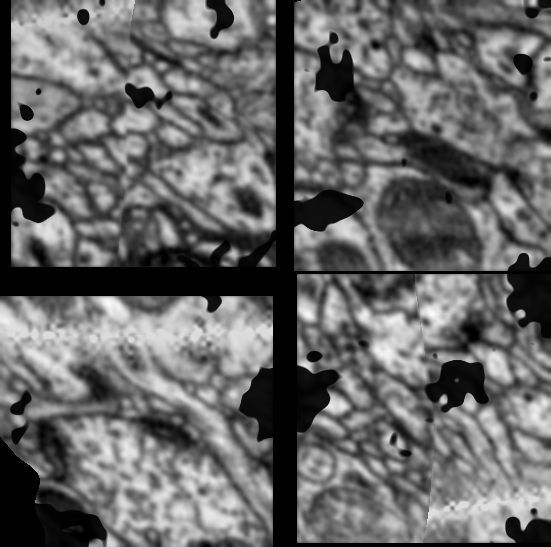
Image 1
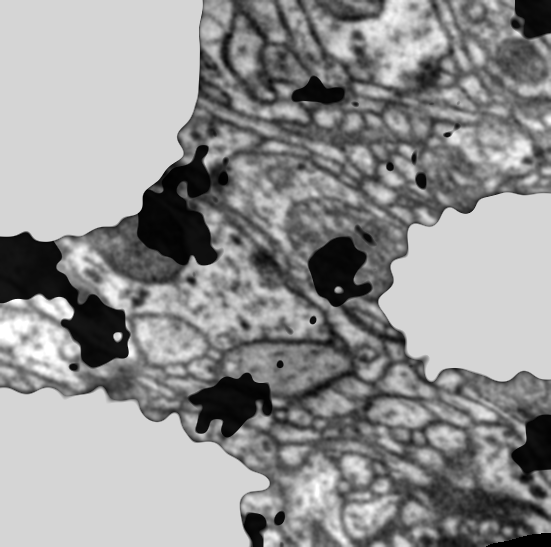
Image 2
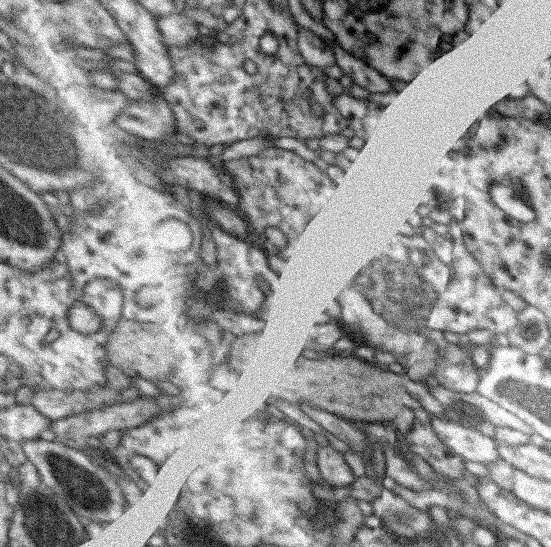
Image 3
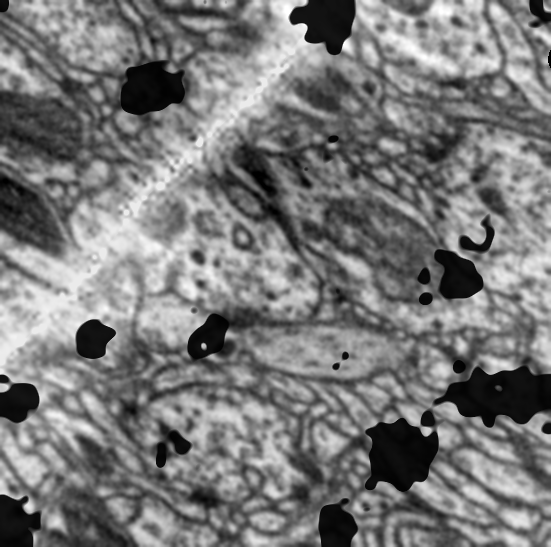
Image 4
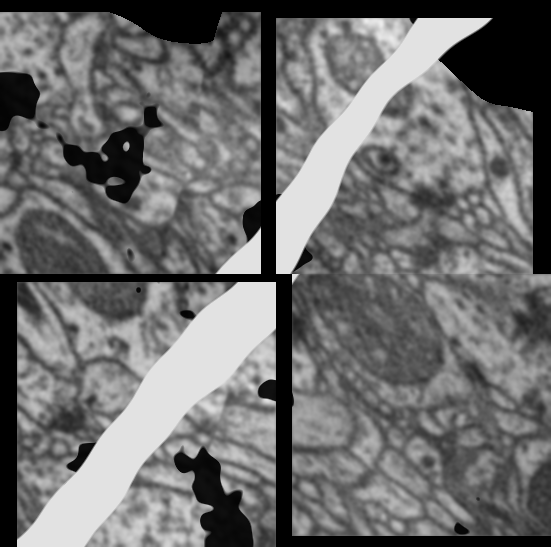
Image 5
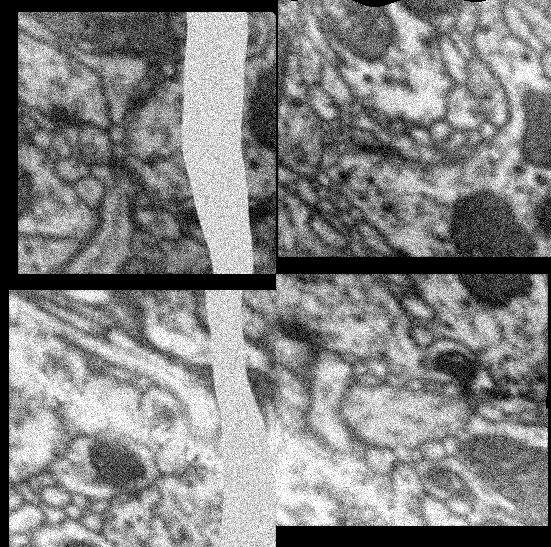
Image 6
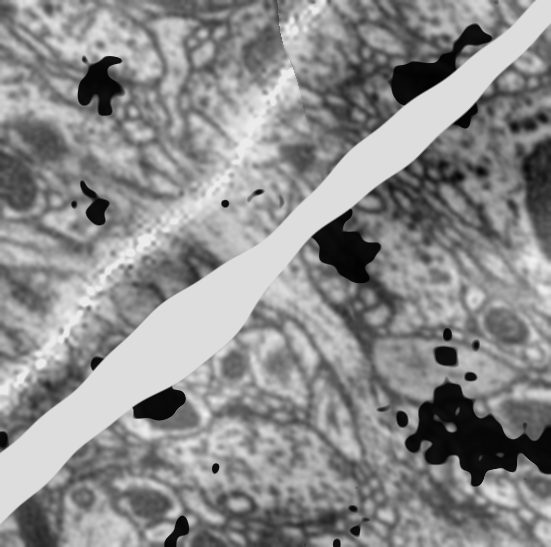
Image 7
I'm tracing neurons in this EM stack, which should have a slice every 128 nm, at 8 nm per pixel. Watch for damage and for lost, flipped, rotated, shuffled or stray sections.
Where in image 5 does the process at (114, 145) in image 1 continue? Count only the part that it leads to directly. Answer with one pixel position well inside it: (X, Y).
(402, 505)

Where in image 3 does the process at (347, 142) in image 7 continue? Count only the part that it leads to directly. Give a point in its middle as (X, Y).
(391, 306)

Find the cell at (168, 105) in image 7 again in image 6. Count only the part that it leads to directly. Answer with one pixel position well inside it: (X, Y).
(122, 74)

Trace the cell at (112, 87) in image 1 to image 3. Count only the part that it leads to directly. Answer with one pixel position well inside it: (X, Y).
(131, 241)

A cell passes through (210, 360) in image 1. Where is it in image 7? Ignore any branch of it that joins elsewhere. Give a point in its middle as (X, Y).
(139, 306)

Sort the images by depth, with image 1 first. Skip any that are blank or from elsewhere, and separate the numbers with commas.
1, 2, 5, 4, 3, 6, 7

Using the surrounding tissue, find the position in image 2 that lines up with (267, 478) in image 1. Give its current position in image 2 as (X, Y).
(266, 444)

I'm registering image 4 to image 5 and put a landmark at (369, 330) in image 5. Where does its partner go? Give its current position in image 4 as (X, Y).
(377, 258)

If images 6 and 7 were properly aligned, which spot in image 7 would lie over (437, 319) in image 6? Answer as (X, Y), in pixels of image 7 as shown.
(501, 285)

